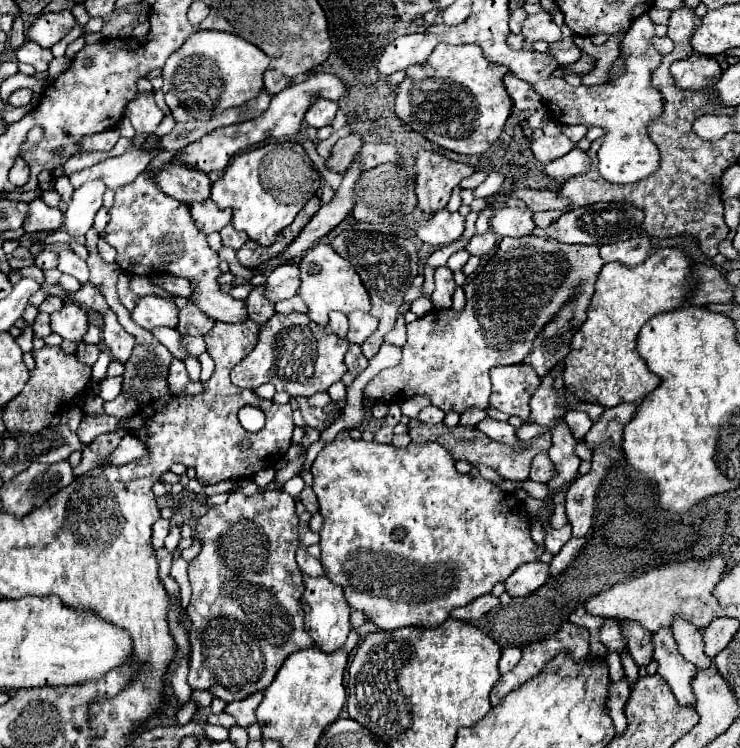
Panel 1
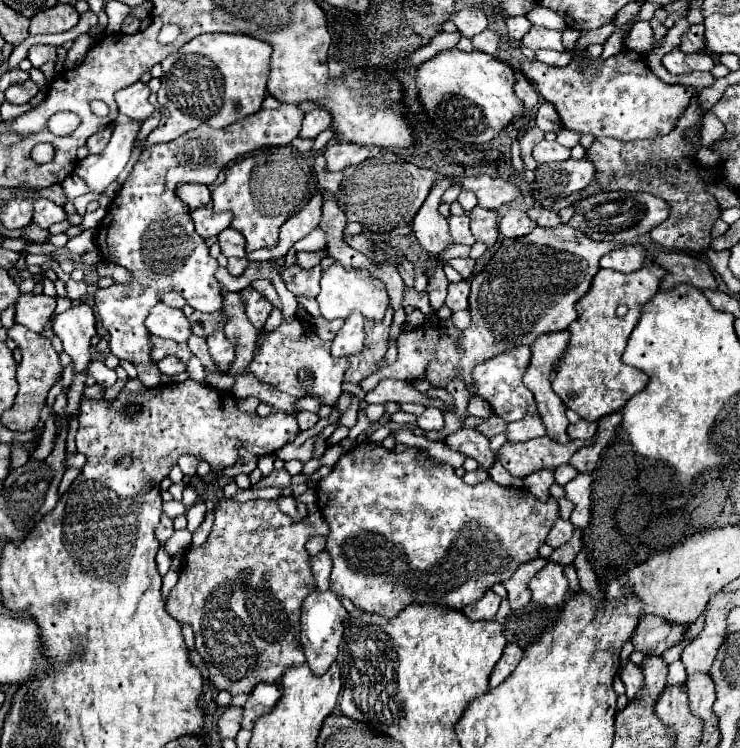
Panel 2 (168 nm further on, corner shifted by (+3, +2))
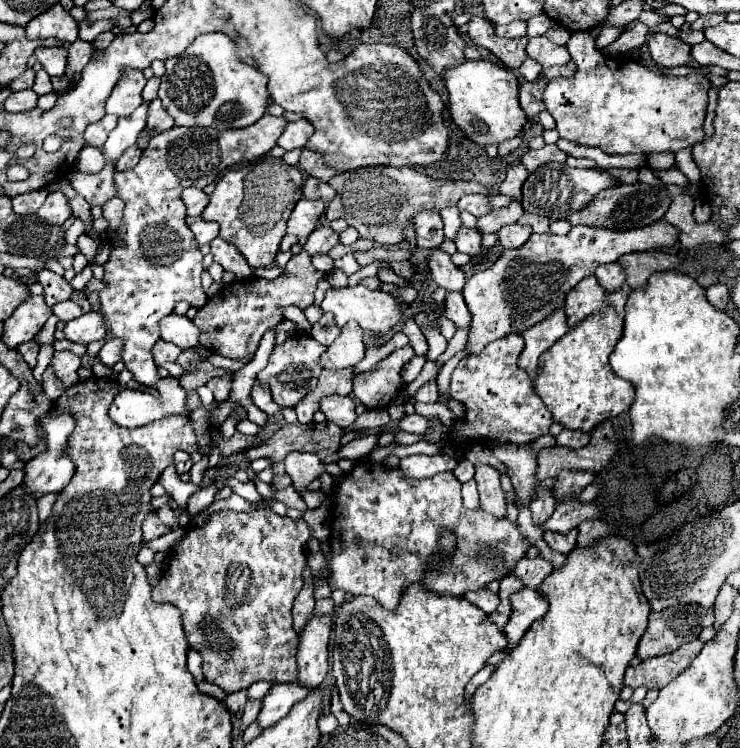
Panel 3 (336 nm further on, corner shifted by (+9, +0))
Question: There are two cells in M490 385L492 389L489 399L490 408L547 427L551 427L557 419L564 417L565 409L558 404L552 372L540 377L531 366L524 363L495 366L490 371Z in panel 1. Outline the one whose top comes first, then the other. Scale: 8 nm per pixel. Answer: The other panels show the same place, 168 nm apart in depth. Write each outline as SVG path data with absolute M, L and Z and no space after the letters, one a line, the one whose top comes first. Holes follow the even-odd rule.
M528 364L495 366L490 371L490 408L527 421L530 416L530 398L533 397L542 377Z
M552 372L542 377L541 385L530 398L529 406L530 416L527 421L539 426L551 427L557 419L564 417L565 409L558 404Z

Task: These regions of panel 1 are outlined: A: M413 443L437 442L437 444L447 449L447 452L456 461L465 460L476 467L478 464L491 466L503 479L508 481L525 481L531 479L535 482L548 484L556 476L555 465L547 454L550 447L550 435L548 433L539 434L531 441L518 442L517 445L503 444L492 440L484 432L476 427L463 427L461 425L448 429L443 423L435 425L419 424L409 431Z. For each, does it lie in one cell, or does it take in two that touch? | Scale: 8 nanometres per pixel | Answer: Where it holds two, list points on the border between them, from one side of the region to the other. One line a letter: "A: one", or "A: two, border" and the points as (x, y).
A: two, border (546, 451), (540, 451), (531, 460), (527, 473), (528, 478)

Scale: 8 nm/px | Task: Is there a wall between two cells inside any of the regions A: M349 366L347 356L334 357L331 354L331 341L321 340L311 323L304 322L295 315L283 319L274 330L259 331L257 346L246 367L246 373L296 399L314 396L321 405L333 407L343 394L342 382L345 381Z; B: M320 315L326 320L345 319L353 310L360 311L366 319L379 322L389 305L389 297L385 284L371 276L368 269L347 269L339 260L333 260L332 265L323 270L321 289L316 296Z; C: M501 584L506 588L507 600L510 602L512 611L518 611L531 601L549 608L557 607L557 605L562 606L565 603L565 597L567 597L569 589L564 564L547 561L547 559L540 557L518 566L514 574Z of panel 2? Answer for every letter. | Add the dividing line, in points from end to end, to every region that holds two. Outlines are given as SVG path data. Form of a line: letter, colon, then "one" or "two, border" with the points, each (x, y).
A: one
B: one
C: two, border (547, 561), (528, 583), (531, 600)

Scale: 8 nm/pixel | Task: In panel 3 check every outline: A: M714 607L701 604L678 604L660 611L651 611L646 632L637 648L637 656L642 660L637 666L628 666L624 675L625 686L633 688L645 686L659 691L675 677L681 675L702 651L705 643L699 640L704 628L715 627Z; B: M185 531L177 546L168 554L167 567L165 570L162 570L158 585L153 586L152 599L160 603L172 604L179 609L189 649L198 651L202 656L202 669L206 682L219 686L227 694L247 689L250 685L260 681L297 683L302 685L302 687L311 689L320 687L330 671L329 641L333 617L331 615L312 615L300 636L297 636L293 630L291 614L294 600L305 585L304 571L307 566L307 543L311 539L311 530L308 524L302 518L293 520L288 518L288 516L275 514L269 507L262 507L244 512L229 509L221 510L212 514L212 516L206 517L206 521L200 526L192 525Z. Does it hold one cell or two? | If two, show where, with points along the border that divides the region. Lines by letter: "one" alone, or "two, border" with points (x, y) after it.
A: two, border (697, 639), (694, 638), (662, 655), (647, 657), (642, 660)
B: two, border (299, 636), (295, 655), (297, 682)

